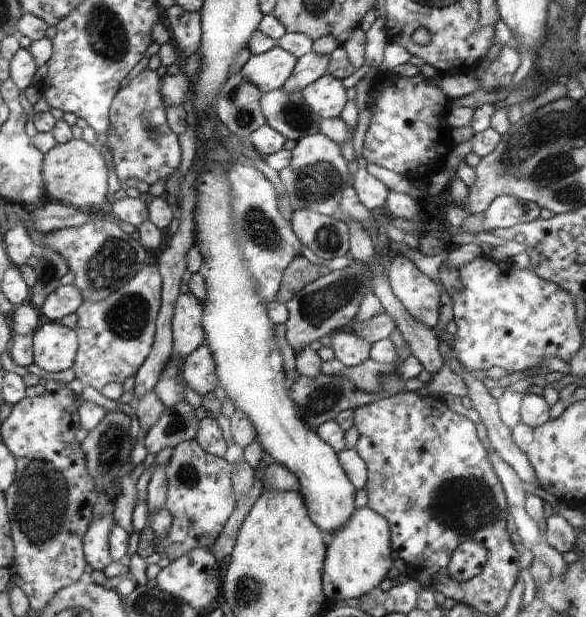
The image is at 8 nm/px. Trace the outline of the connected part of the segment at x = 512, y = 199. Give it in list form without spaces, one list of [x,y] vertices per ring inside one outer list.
[[[500,195],[484,212],[483,226],[486,233],[495,228],[511,228],[520,222],[532,222],[539,218],[538,204],[513,195]]]

